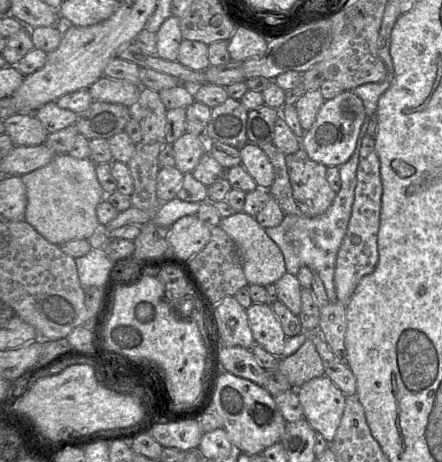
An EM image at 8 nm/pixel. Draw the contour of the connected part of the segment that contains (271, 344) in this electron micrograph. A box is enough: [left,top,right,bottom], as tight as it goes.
[247,303,286,357]

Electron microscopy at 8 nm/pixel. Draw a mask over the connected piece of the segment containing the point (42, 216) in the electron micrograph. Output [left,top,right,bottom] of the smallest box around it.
[22,153,105,244]

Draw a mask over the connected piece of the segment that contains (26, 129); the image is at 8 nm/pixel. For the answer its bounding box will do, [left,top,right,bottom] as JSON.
[4,113,49,146]

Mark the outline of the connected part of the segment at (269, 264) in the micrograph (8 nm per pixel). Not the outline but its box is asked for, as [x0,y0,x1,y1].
[219,211,286,286]

